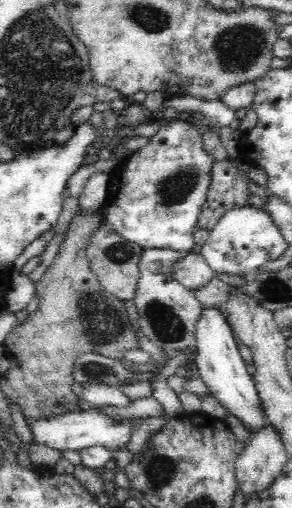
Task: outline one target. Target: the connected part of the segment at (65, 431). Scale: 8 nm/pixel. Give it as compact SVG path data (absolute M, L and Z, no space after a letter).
M89 411L64 412L61 415L54 415L51 419L35 419L35 421L29 421L28 426L33 444L45 445L55 451L81 451L81 449L101 445L113 448L113 451L118 453L118 450L126 447L133 432L141 424L138 422L131 426L127 422L113 422L99 412Z

